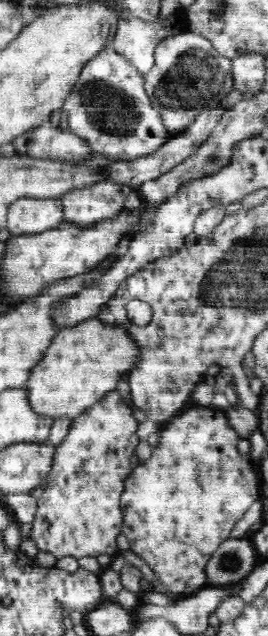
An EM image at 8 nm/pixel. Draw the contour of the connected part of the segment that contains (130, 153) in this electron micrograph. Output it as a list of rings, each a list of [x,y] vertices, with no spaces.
[[[113,48],[103,49],[93,60],[86,62],[78,80],[66,97],[62,110],[68,117],[68,129],[80,136],[85,144],[91,147],[91,151],[99,151],[117,160],[130,161],[153,154],[172,138],[162,121],[162,116],[154,109],[145,90],[143,75]]]

